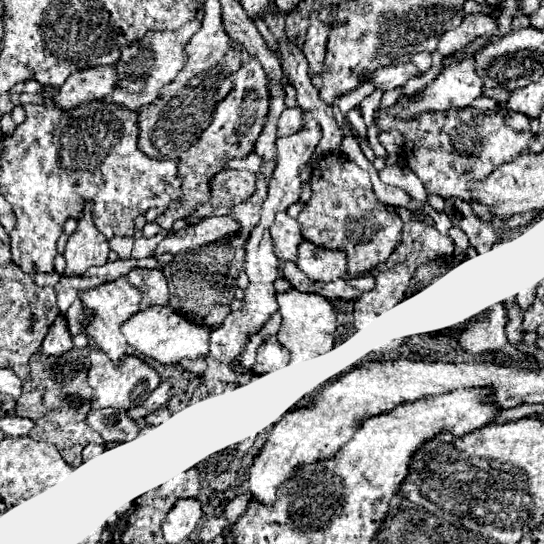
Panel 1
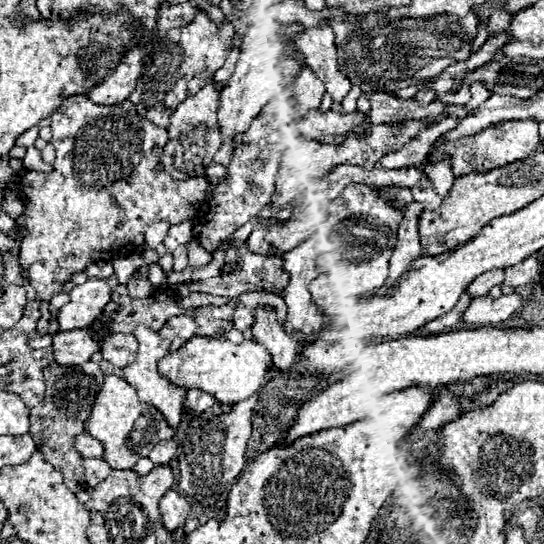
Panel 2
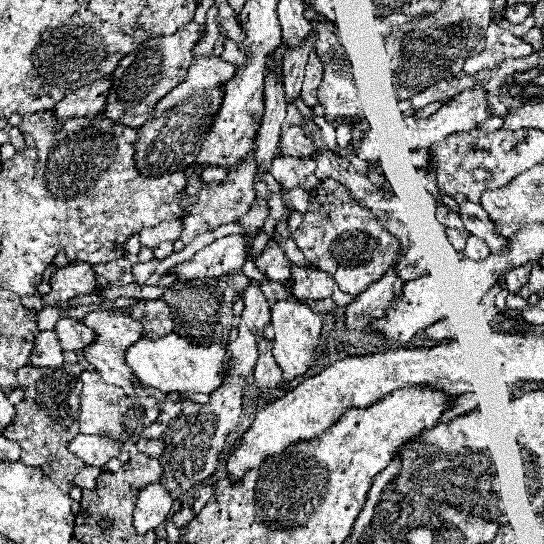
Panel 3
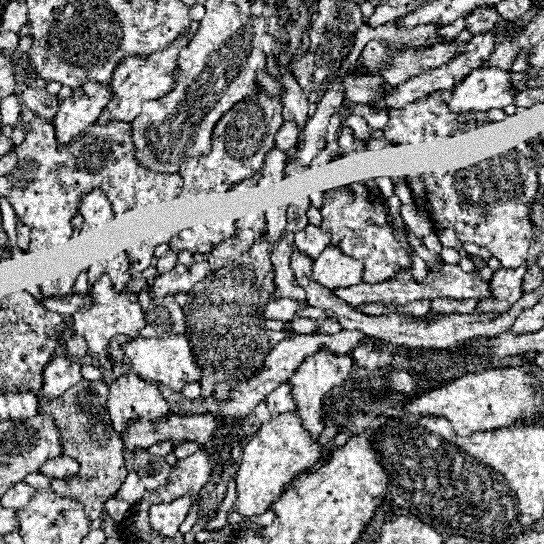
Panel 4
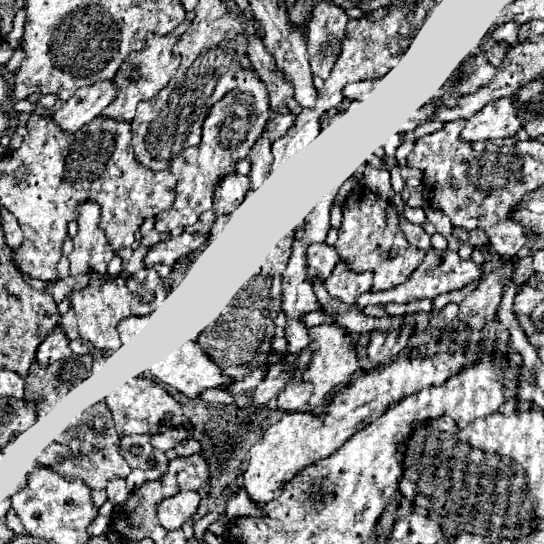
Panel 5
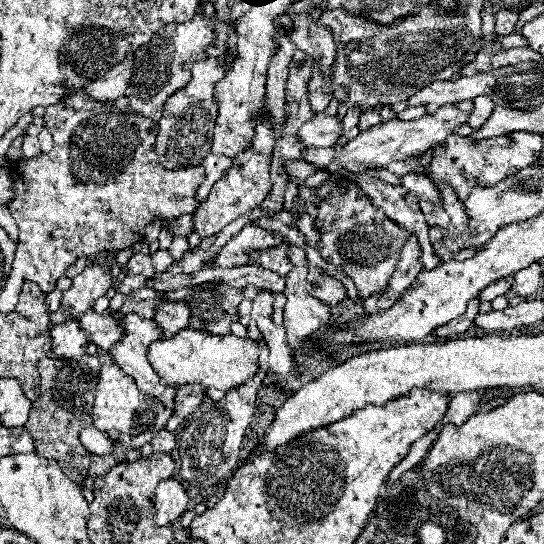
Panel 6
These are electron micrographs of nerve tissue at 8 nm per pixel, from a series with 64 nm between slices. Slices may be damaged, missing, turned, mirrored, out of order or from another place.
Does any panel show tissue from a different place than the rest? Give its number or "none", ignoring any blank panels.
none

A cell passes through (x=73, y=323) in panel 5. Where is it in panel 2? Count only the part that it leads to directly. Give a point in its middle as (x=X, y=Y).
(x=119, y=349)

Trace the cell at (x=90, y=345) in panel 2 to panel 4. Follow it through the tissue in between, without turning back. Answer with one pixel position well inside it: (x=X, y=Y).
(x=61, y=372)

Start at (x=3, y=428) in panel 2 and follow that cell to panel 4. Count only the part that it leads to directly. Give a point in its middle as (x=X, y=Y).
(x=23, y=406)

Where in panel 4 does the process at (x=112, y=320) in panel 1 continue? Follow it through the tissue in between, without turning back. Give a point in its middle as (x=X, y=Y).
(x=113, y=314)

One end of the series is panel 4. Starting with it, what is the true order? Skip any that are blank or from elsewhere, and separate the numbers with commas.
4, 5, 1, 3, 6, 2

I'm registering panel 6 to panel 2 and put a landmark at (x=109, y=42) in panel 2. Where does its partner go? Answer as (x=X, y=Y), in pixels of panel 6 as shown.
(x=106, y=33)

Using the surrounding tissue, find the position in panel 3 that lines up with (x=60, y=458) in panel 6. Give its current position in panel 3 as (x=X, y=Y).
(x=42, y=464)

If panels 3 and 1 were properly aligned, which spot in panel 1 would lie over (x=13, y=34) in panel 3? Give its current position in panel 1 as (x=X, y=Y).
(x=23, y=5)

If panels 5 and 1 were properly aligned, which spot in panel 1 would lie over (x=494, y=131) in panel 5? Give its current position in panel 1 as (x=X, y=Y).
(x=465, y=96)

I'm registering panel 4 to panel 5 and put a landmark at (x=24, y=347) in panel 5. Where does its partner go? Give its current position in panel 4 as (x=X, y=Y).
(x=34, y=368)

